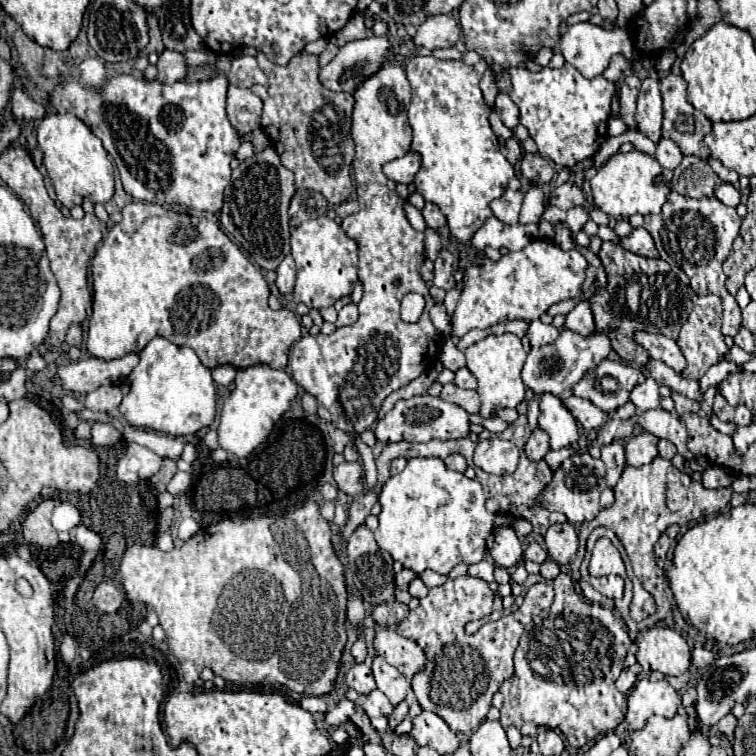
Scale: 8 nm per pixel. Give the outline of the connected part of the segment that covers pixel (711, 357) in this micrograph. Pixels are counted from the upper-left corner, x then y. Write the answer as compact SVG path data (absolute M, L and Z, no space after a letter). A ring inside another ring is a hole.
M713 293L709 295L695 295L693 297L693 311L689 319L683 323L677 345L681 347L685 359L687 359L687 369L683 371L683 377L687 379L701 379L705 371L719 361L723 353L727 353L727 345L721 335L721 299Z

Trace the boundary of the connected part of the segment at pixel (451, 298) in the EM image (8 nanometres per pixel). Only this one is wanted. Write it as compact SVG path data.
M459 281L451 291L447 291L447 297L445 297L445 307L447 307L447 313L451 315L459 303L459 297L461 297L461 291L465 289L465 281Z

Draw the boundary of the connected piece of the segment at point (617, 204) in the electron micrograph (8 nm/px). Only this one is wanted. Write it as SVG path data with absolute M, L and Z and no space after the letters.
M615 153L609 157L609 161L597 171L597 175L591 179L591 193L593 201L599 209L603 209L611 217L631 217L635 213L649 215L659 213L663 203L667 201L667 193L671 191L671 177L673 171L659 167L657 159L641 153Z

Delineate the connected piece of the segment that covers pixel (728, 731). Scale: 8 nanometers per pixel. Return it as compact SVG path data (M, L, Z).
M729 713L727 717L723 717L723 719L717 723L717 731L719 731L723 737L731 739L731 735L733 735L733 731L735 731L735 725L737 725L737 719Z

